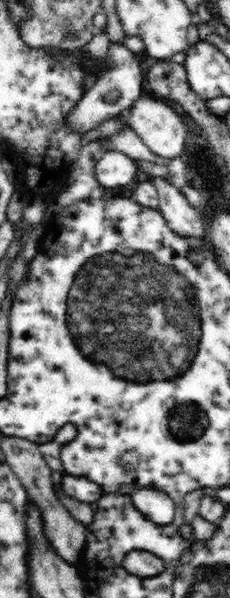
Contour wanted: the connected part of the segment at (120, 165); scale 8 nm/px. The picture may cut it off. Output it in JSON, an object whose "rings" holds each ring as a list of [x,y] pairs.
{"rings":[[[106,151],[95,165],[95,175],[105,189],[123,187],[135,179],[138,166],[133,158],[120,151]]]}

